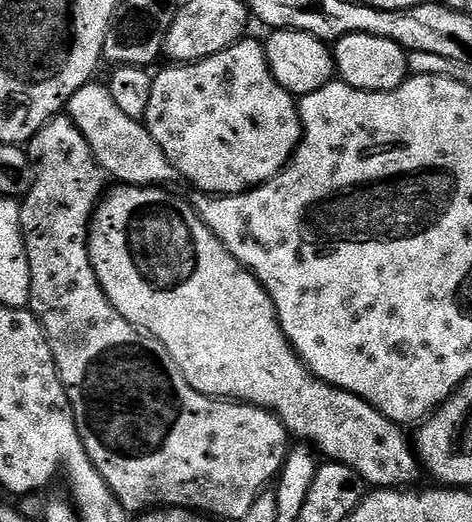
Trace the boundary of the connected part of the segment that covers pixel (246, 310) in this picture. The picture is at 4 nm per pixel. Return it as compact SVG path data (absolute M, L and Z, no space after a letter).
M114 185L97 203L97 208L93 212L93 220L89 223L89 255L91 256L95 276L103 288L107 300L111 300L111 304L119 312L119 316L123 316L132 326L150 334L159 344L163 344L163 348L167 348L171 360L175 360L179 372L183 372L187 384L191 384L191 388L195 388L200 394L205 394L209 398L236 400L250 406L262 406L263 409L271 411L285 425L286 430L294 439L302 438L305 441L302 443L316 448L322 455L325 453L324 457L326 459L347 464L347 468L359 472L359 476L364 480L366 487L380 488L382 490L409 488L416 483L413 481L420 474L423 474L423 467L414 447L411 445L410 439L409 442L405 439L406 431L402 427L391 420L387 420L387 416L380 414L374 406L367 404L359 396L327 384L323 379L316 378L305 367L301 357L295 353L293 345L287 340L287 336L277 319L275 304L271 300L269 293L263 288L261 281L250 270L245 269L239 260L235 260L235 256L231 256L231 252L227 252L227 248L219 240L219 236L215 236L211 232L211 228L207 228L205 221L198 216L192 201L186 200L184 202L179 195L172 194L169 188Z

